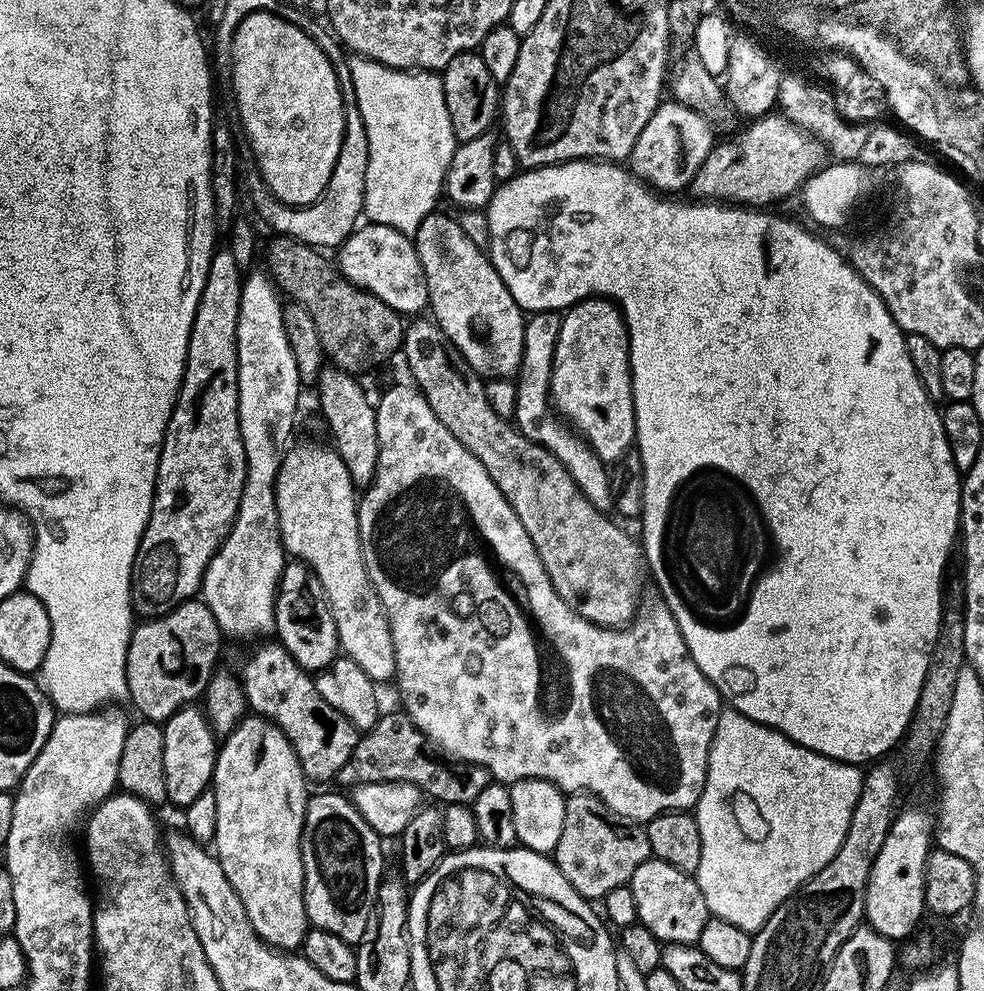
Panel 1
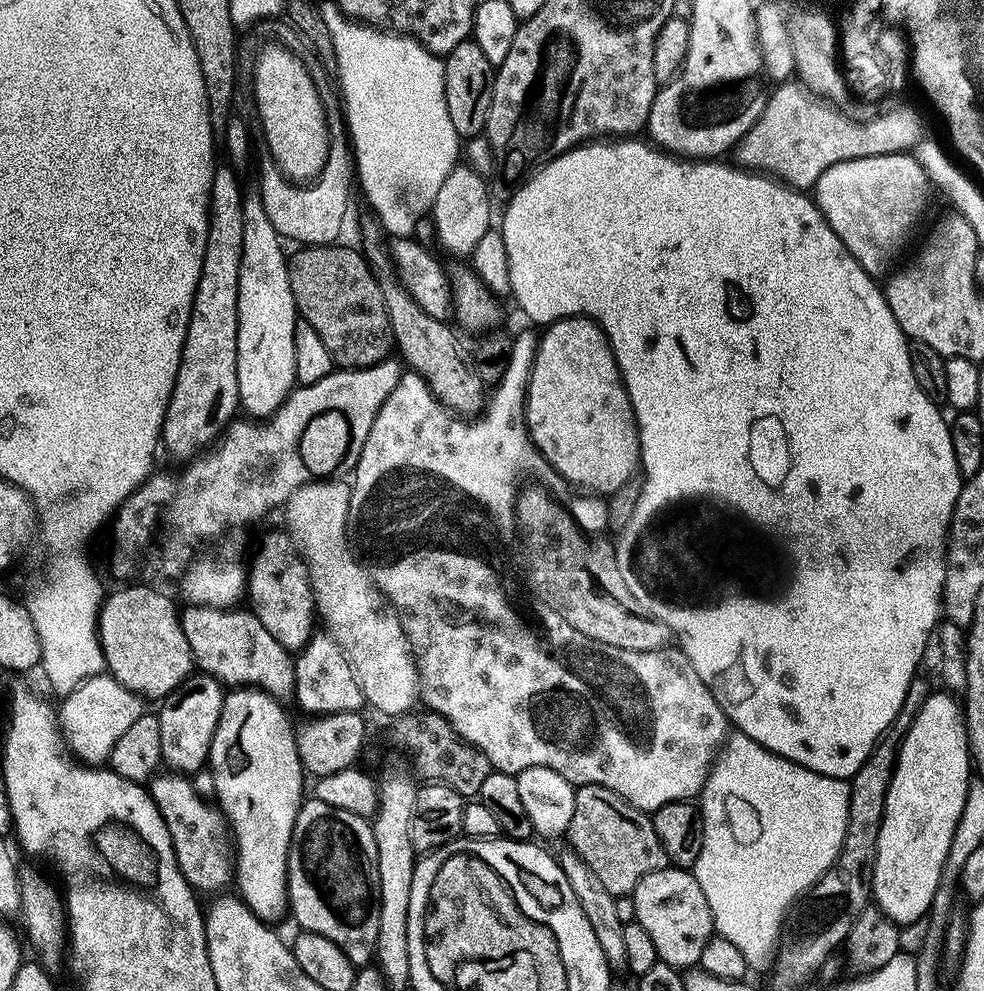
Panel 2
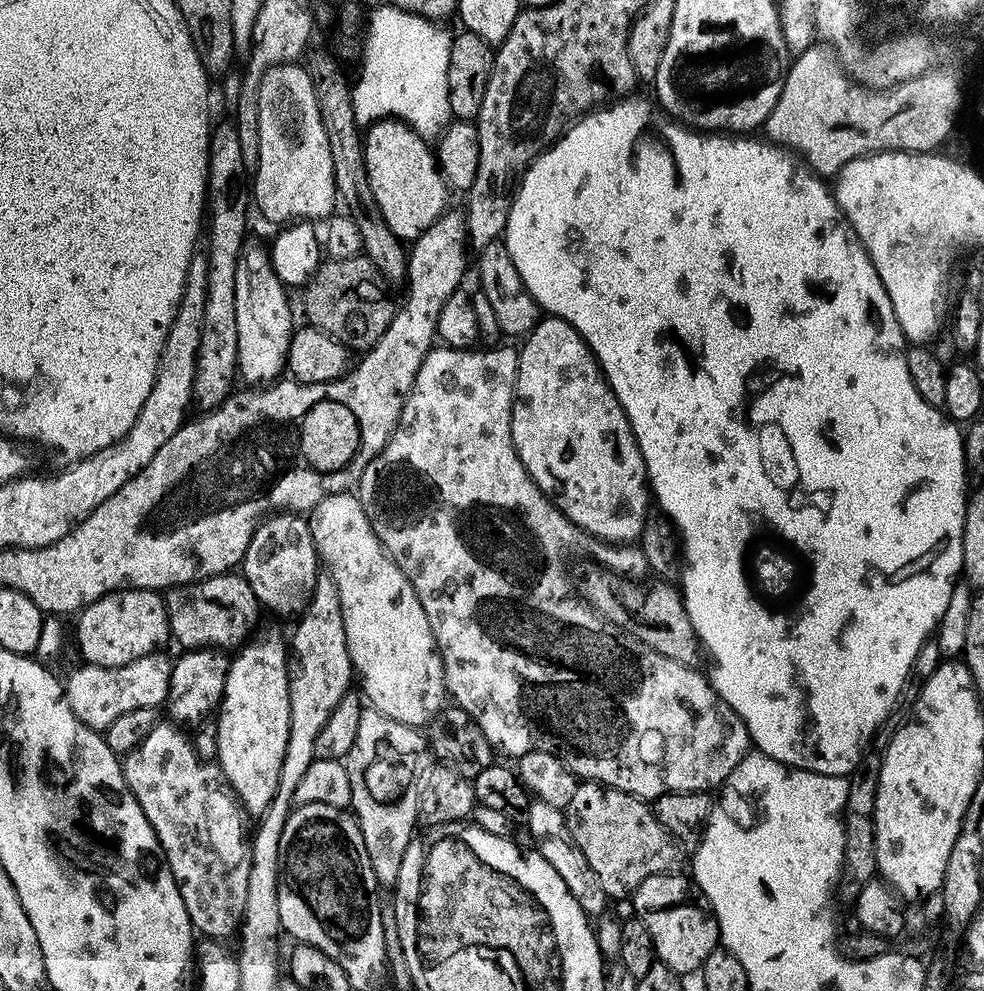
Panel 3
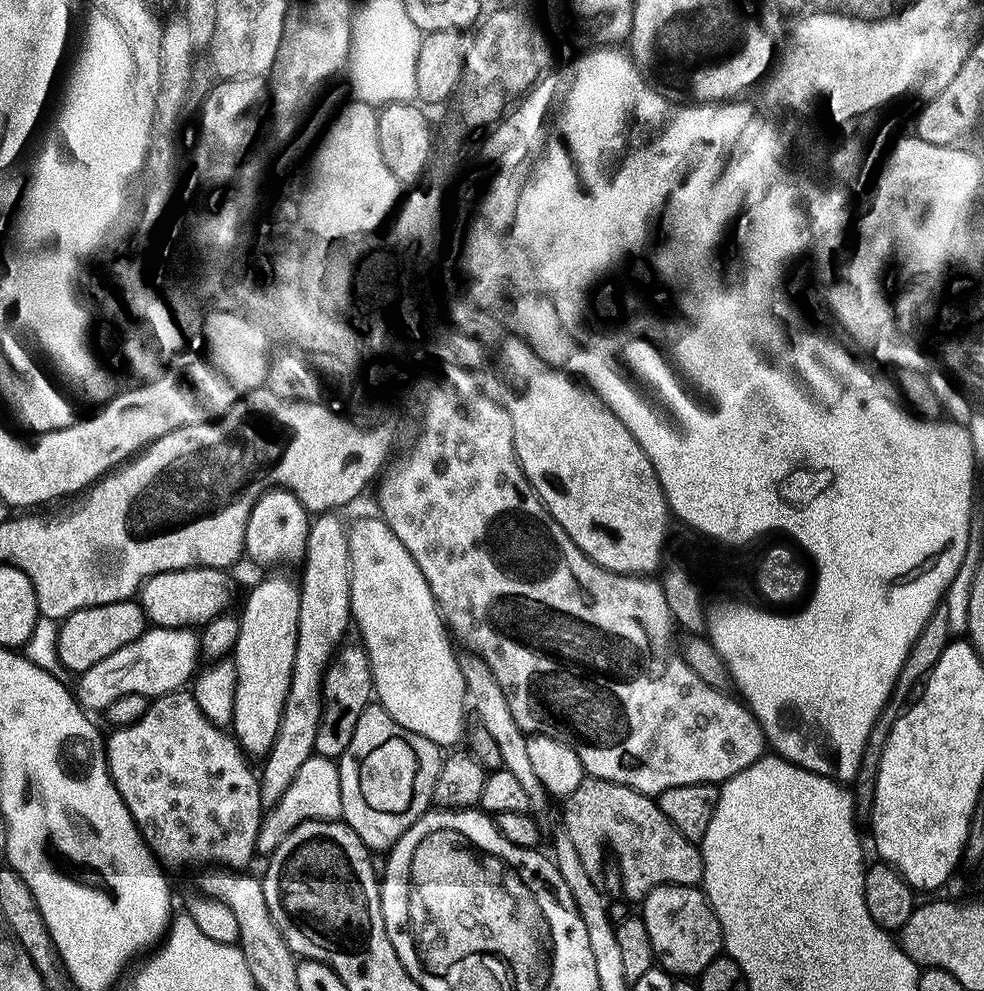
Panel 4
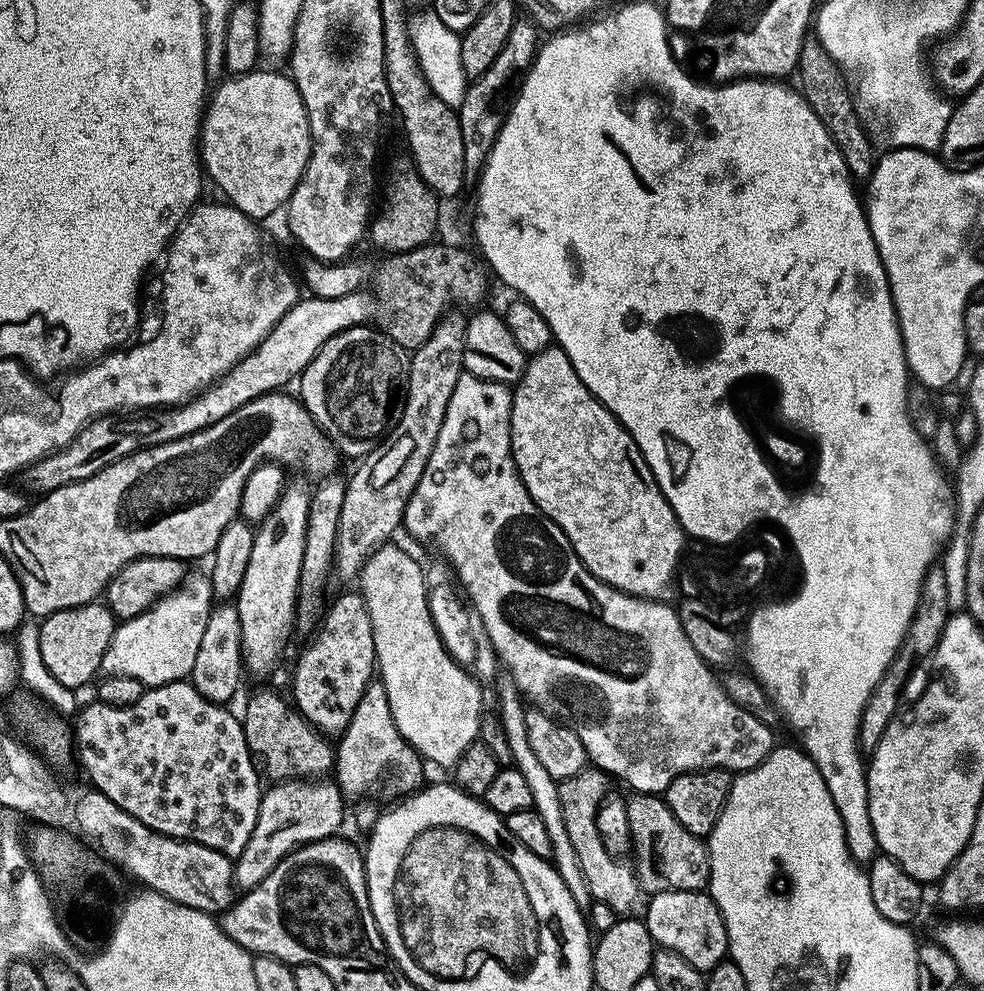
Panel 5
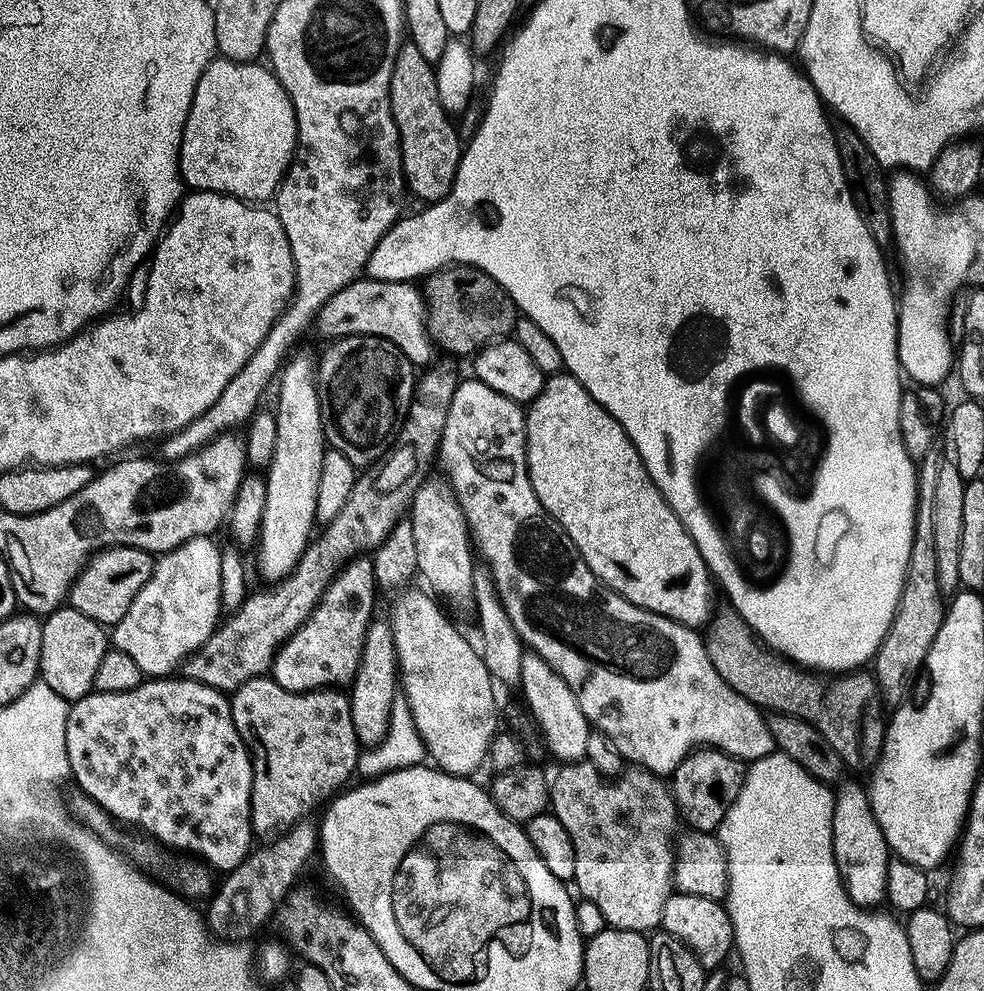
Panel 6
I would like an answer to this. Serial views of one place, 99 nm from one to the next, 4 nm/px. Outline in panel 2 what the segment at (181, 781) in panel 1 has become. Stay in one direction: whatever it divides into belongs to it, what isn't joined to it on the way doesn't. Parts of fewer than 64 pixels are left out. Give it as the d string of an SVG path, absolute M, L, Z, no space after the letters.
M193 674L159 701L158 731L162 733L162 760L177 774L195 774L208 764L214 730L222 718L226 688L209 674Z

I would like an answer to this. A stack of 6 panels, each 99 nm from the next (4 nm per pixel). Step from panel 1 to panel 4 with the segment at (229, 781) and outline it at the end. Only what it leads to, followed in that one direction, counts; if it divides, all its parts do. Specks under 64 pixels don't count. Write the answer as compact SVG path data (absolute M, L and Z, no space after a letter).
M268 576L248 592L244 609L238 612L240 629L234 649L237 686L234 690L233 718L230 725L237 744L249 757L263 757L272 749L282 718L294 654L298 642L298 606L300 589L295 579Z

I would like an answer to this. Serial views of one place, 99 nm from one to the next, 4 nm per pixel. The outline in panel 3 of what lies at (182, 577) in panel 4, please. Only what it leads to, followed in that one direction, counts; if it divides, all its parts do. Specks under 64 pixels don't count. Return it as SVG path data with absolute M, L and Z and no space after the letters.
M225 574L222 576L211 576L210 578L206 578L205 580L199 580L198 582L194 582L193 584L182 584L179 586L173 586L167 589L166 592L166 607L168 610L168 631L170 633L171 639L173 641L177 640L181 645L179 646L184 650L191 650L194 648L214 648L217 650L229 650L228 648L232 648L231 650L236 650L241 647L253 635L256 623L260 620L260 615L262 615L262 609L260 607L260 603L258 602L258 598L254 594L254 590L250 590L250 582L246 582L244 580L243 575L240 574Z

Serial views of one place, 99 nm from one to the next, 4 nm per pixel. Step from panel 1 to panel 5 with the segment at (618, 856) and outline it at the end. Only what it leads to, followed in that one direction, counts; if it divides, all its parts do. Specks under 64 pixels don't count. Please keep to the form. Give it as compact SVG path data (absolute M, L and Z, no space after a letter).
M581 774L573 776L571 780L559 781L560 801L566 834L570 834L570 843L574 846L574 854L578 856L578 866L582 866L586 886L595 903L610 906L610 910L618 914L628 914L640 900L640 884L648 894L670 890L702 892L707 889L712 876L707 843L701 837L690 834L690 830L686 830L686 826L674 818L670 806L666 806L659 795L632 794L627 797L631 847L634 855L640 859L636 872L627 864L627 859L611 856L595 825L598 800L588 796L586 777Z

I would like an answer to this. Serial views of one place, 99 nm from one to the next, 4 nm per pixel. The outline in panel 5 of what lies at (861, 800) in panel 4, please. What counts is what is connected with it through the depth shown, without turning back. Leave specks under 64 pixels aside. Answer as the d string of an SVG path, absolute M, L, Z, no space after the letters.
M933 566L929 568L924 585L920 591L920 601L912 615L912 621L908 627L908 632L904 636L900 649L896 652L896 657L890 662L890 666L882 674L878 686L870 694L866 706L862 710L860 719L860 747L865 753L871 754L878 742L886 734L890 722L901 711L900 695L904 692L904 687L908 684L908 675L916 668L919 660L924 660L935 653L938 642L946 630L946 622L950 615L950 597L946 591L946 574L943 567Z

